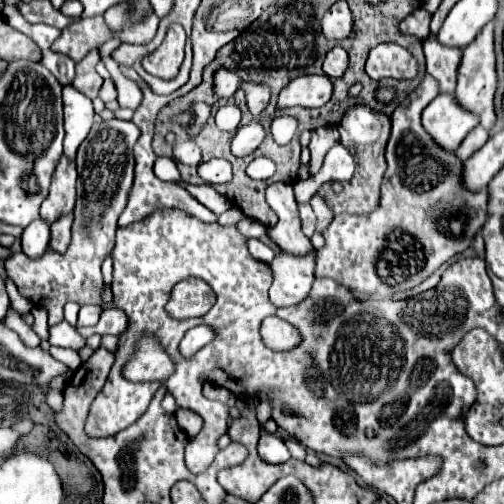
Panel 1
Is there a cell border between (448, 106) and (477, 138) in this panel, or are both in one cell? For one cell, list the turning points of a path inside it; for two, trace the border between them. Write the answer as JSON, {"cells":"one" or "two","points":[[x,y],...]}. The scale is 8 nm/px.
{"cells":"two","points":[[455,152],[462,143],[462,140],[479,125]]}

